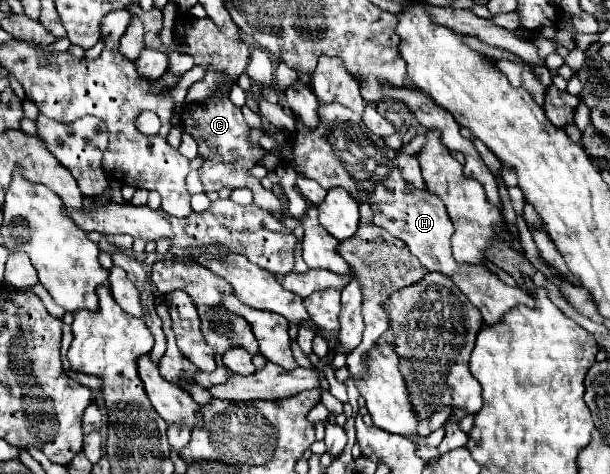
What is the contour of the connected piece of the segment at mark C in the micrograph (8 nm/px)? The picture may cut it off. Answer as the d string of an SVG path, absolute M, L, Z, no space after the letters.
M228 94L214 98L208 96L202 102L196 104L186 104L186 108L182 110L182 128L186 134L190 134L196 144L198 144L198 154L204 158L202 168L198 170L198 176L204 184L204 190L222 190L222 188L250 188L254 194L254 202L268 212L282 212L282 204L278 200L278 196L274 196L274 192L264 190L260 180L248 176L248 168L256 166L266 154L270 154L270 150L264 150L262 146L250 142L248 138L248 124L244 122L242 110L238 106L234 106L228 98Z

